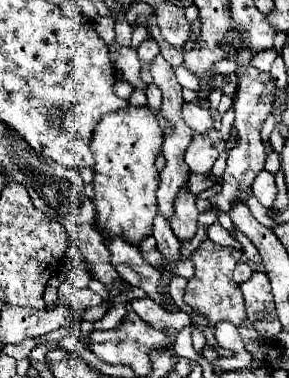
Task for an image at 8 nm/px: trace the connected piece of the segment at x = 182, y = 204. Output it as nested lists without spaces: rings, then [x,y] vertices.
[[[184,185],[176,199],[174,199],[174,215],[170,219],[172,231],[180,241],[188,241],[196,235],[196,225],[198,225],[198,207],[196,207],[196,195],[188,191],[188,185]]]

